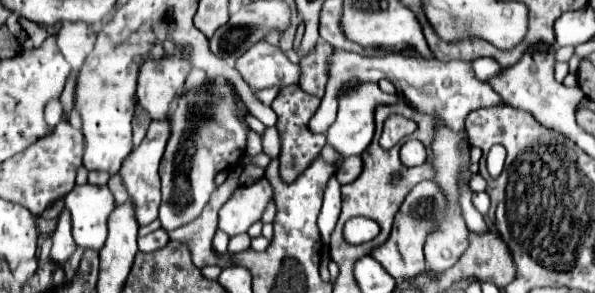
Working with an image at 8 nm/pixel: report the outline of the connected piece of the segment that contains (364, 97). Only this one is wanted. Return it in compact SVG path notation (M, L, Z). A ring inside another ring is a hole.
M365 82L363 86L359 86L359 90L355 90L355 94L349 92L347 98L343 98L343 102L339 102L337 120L327 130L327 144L331 144L335 148L335 152L339 154L339 160L335 162L335 172L341 168L345 158L361 156L363 150L371 144L373 132L375 132L375 124L373 124L373 110L375 110L375 106L377 104L393 104L395 100L397 98L393 98L391 94L385 94L377 84Z

